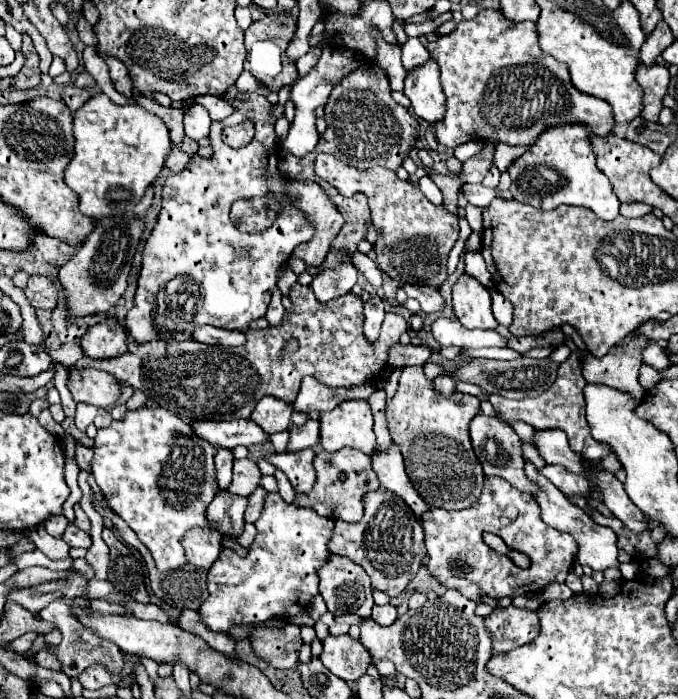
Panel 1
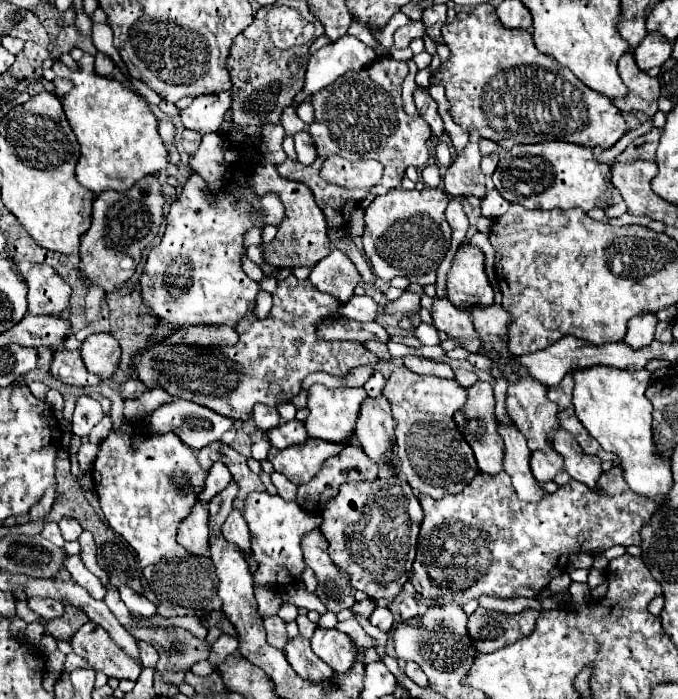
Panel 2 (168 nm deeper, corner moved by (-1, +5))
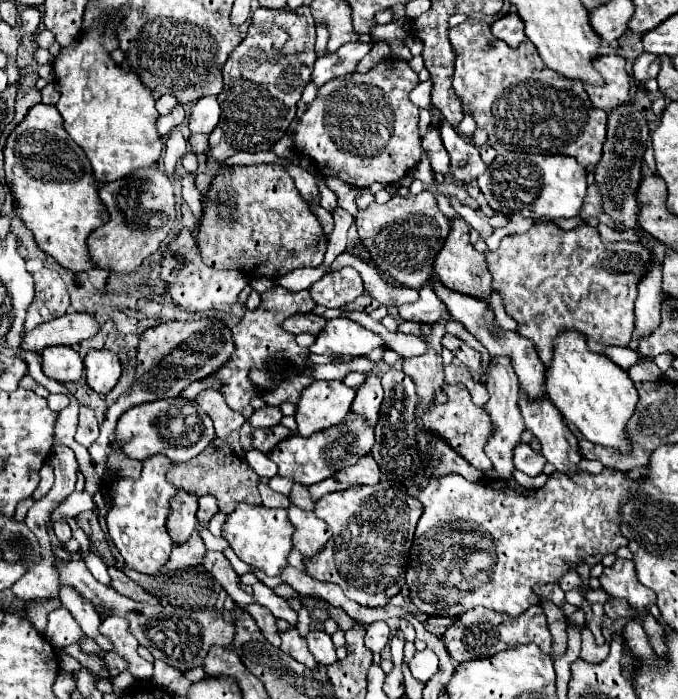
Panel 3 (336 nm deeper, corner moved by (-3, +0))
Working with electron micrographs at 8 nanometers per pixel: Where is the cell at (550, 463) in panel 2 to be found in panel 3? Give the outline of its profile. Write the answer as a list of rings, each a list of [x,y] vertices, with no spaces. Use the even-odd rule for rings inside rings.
[[[521,444],[515,446],[513,450],[513,464],[517,470],[525,472],[527,476],[537,476],[543,472],[545,458],[539,452],[535,452],[529,444]]]

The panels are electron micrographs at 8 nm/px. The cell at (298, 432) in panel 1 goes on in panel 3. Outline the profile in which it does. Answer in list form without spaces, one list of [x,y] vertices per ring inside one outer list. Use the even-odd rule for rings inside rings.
[[[275,424],[269,428],[255,428],[251,434],[253,448],[267,454],[267,452],[271,452],[271,448],[275,448],[289,434],[291,434],[291,430],[287,430],[283,424]]]

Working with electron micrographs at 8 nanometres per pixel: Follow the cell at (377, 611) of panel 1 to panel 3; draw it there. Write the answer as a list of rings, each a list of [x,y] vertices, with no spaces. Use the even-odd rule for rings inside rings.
[[[373,622],[371,626],[367,626],[367,634],[365,634],[365,646],[373,652],[379,654],[389,640],[389,626],[385,622]]]

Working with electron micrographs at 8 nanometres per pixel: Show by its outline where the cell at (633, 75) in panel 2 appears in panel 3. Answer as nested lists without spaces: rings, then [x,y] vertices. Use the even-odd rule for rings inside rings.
[[[599,56],[595,58],[593,66],[603,78],[603,86],[585,86],[585,92],[589,94],[589,100],[595,108],[611,110],[611,106],[619,106],[627,102],[631,94],[631,76],[625,70],[625,58],[621,56]]]

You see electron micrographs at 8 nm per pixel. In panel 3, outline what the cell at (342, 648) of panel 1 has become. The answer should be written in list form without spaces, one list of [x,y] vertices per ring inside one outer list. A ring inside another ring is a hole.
[[[311,630],[307,634],[307,644],[309,644],[309,650],[311,654],[315,656],[315,660],[319,664],[333,664],[337,662],[337,656],[335,656],[335,646],[331,642],[331,636],[327,632],[319,632],[319,630]]]

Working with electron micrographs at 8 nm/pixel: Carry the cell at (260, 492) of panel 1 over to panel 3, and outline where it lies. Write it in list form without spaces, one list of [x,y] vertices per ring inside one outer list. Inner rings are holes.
[[[207,446],[191,462],[171,466],[171,470],[167,472],[167,480],[173,486],[177,486],[181,490],[191,490],[197,496],[205,496],[205,494],[215,496],[219,510],[223,510],[225,514],[231,514],[231,510],[235,510],[235,506],[239,502],[245,502],[245,504],[261,504],[259,490],[257,490],[259,476],[249,468],[249,464],[245,462],[245,456],[235,454],[229,448]]]

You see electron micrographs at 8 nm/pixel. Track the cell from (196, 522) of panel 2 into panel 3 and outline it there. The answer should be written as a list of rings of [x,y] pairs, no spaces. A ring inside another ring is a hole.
[[[177,490],[177,494],[171,498],[171,512],[167,516],[167,532],[175,544],[183,544],[189,540],[193,530],[197,528],[195,518],[195,506],[197,506],[197,494],[187,490]]]

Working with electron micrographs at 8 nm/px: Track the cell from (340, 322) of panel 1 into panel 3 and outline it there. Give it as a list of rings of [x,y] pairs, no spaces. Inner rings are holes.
[[[273,286],[273,290],[267,290],[261,294],[261,306],[257,310],[247,310],[245,316],[231,328],[233,332],[233,342],[239,342],[235,346],[235,352],[231,356],[231,360],[227,362],[227,366],[223,366],[223,370],[219,370],[215,376],[225,380],[225,386],[221,388],[227,404],[241,412],[243,416],[251,416],[253,408],[249,404],[249,400],[255,394],[255,386],[249,380],[249,368],[267,368],[267,358],[277,358],[283,362],[283,366],[289,362],[289,366],[303,366],[307,364],[307,348],[301,348],[299,344],[295,344],[295,336],[291,332],[285,332],[281,328],[283,320],[293,316],[293,314],[305,314],[311,312],[311,308],[315,306],[309,290],[301,290],[301,292],[287,292],[281,286]]]

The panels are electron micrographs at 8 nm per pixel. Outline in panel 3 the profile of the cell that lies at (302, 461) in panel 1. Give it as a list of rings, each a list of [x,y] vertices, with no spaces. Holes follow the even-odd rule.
[[[351,414],[339,426],[331,426],[325,432],[313,434],[311,438],[303,438],[301,434],[291,434],[281,440],[267,456],[279,466],[279,476],[289,476],[303,486],[311,486],[321,482],[323,478],[333,476],[335,472],[357,464],[359,458],[367,456],[375,444],[373,426],[363,420],[363,416]]]

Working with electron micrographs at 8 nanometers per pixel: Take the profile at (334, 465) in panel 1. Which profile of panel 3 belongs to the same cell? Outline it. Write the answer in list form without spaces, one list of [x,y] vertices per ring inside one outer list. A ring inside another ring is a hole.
[[[373,456],[361,458],[355,466],[349,466],[347,470],[339,470],[335,478],[327,478],[315,486],[309,488],[313,500],[319,500],[321,496],[329,492],[341,492],[355,484],[377,484],[379,482],[379,466],[373,460]]]

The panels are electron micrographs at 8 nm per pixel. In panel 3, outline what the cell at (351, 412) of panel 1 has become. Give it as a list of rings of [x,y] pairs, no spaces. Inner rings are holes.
[[[317,380],[303,388],[297,402],[297,426],[299,434],[311,436],[327,426],[341,424],[351,410],[355,390],[339,380]]]

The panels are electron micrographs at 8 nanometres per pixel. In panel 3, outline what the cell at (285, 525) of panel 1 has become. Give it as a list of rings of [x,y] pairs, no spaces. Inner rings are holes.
[[[239,504],[223,524],[223,538],[235,550],[235,554],[251,564],[261,568],[267,576],[279,576],[279,570],[287,564],[287,556],[293,548],[291,536],[295,528],[287,518],[287,510],[271,510],[265,506],[247,506]]]

